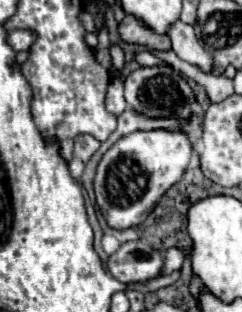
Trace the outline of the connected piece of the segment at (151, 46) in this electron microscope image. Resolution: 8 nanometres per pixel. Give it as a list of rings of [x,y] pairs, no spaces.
[[[124,16],[124,20],[118,24],[118,36],[126,44],[140,44],[148,50],[170,50],[170,38],[166,34],[154,34],[146,26],[142,26],[134,16]]]

